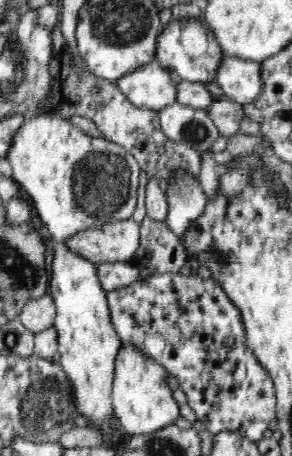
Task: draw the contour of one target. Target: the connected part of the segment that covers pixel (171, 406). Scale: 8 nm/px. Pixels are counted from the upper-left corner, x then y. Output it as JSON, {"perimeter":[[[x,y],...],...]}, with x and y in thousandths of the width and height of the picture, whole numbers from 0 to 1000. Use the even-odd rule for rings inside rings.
{"perimeter":[[[418,754],[394,789],[394,825],[384,838],[384,895],[418,932],[418,961],[500,956],[599,932],[620,917],[613,884],[579,849],[572,809],[503,785],[462,761]]]}

